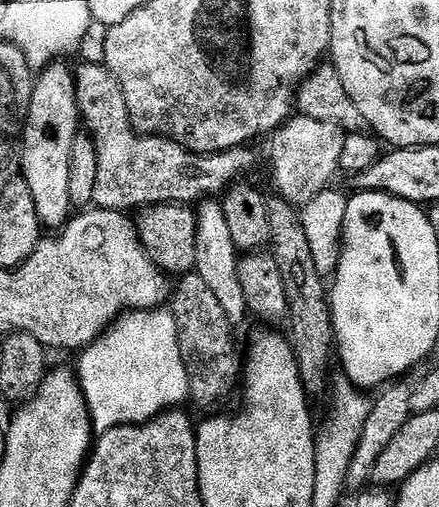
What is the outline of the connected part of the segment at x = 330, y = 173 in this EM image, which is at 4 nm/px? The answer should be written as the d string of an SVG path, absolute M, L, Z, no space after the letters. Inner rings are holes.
M291 117L273 139L274 146L278 149L278 155L274 158L274 178L282 185L281 197L291 206L303 208L314 197L320 196L333 183L330 181L340 174L341 157L347 135L347 131L324 120Z

